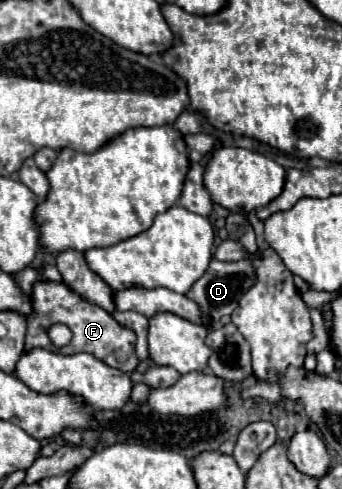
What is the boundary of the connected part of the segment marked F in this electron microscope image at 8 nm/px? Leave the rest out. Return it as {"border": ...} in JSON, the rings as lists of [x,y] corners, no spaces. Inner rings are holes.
{"border":[[[39,282],[33,286],[31,298],[35,300],[35,316],[27,322],[27,340],[25,340],[25,350],[27,348],[45,348],[61,354],[77,354],[77,352],[87,352],[105,362],[111,368],[119,368],[121,372],[133,372],[139,366],[139,358],[135,354],[135,332],[127,326],[121,326],[109,312],[99,308],[97,304],[87,302],[81,298],[77,292],[73,292],[69,286],[61,282]],[[53,324],[65,324],[71,328],[73,338],[67,346],[55,348],[47,336],[47,330]]]}

